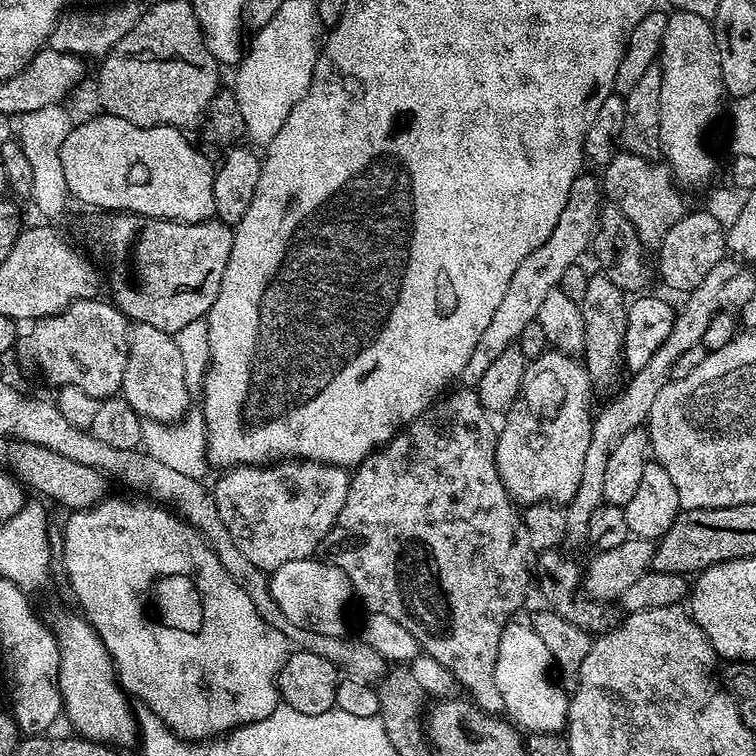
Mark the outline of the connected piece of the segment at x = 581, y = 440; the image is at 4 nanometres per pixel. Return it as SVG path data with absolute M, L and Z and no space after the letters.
M545 350L525 363L520 393L506 413L508 421L504 429L501 427L496 437L498 474L502 478L502 486L506 486L517 505L551 502L564 506L574 498L578 482L582 482L582 468L592 437L592 384L594 380L588 369L575 355L567 352Z

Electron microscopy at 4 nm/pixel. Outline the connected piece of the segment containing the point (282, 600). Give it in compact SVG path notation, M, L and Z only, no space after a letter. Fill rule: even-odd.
M320 558L286 562L286 566L278 566L270 573L268 586L274 602L278 602L278 610L282 610L282 614L286 614L294 626L302 626L323 636L345 635L344 611L348 608L348 599L351 601L354 593L352 584L338 566Z

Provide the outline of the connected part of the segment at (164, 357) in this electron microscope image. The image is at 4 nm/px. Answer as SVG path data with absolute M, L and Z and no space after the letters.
M133 323L128 338L128 357L126 358L126 370L122 378L120 392L137 415L145 421L170 424L185 419L184 411L188 408L189 381L182 366L182 354L178 354L178 346L175 339L169 333L162 330L154 330L154 326Z

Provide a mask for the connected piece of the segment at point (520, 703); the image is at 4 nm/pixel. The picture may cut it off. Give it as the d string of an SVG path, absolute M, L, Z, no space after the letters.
M509 622L498 638L496 685L498 694L502 694L504 712L507 719L525 733L563 733L568 723L569 693L554 679L550 650L546 650L542 638L534 634L531 623L516 623Z

